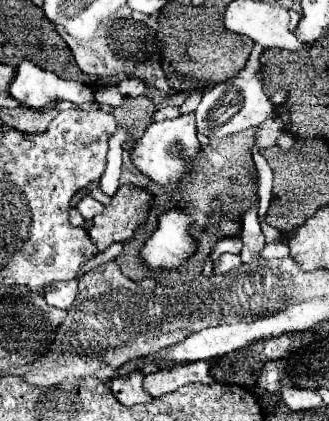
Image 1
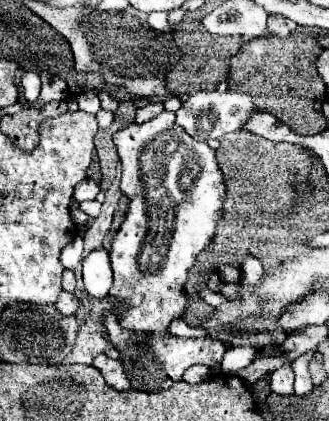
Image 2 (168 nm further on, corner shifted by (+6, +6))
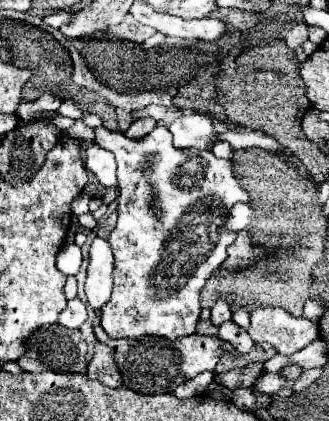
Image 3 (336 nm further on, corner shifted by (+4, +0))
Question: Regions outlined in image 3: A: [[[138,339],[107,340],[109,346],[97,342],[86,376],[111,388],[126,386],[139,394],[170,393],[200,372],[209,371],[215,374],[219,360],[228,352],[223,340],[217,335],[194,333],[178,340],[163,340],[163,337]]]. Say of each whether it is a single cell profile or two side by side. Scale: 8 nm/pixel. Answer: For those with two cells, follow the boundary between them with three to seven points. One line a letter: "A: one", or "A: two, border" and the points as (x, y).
A: two, border (109, 345), (113, 352), (122, 384)

